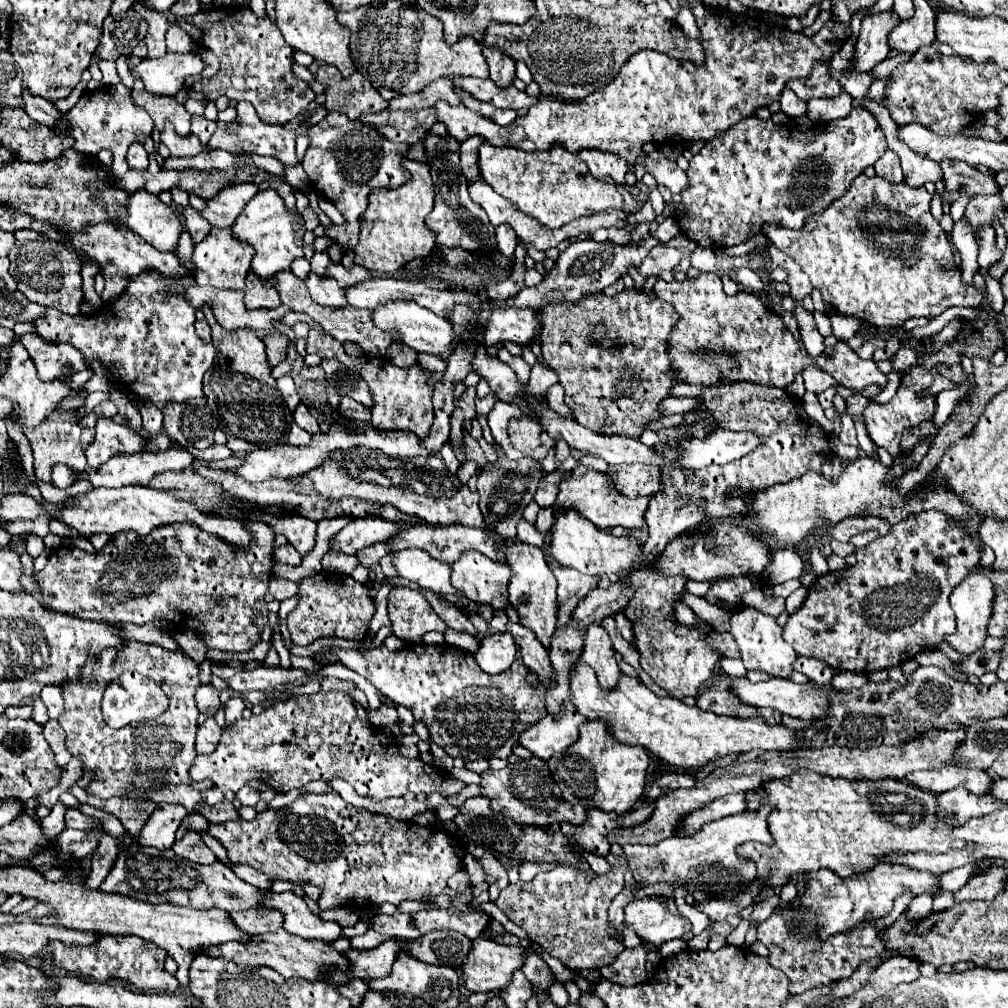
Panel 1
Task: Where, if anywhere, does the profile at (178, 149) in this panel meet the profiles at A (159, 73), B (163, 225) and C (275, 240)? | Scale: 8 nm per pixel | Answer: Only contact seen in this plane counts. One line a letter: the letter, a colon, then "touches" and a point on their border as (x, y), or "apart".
A: apart
B: apart
C: apart

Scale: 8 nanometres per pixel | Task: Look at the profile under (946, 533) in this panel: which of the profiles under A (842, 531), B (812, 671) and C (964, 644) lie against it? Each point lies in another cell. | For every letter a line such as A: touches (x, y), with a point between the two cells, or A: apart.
A: touches (888, 531)
B: touches (816, 660)
C: touches (951, 607)

